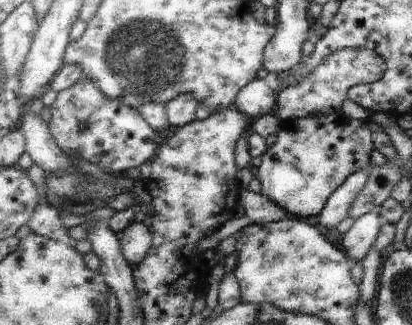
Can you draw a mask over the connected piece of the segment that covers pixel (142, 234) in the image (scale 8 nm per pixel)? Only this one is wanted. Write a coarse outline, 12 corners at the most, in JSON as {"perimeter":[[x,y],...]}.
{"perimeter":[[132,223],[123,232],[126,260],[140,265],[153,248],[153,231]]}

